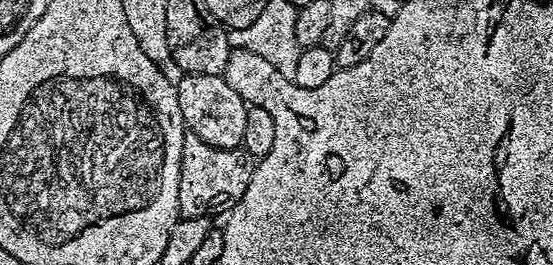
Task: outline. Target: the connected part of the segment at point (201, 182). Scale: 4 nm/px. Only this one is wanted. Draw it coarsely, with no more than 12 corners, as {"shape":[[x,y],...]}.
{"shape":[[186,133],[180,217],[232,208],[254,163]]}

